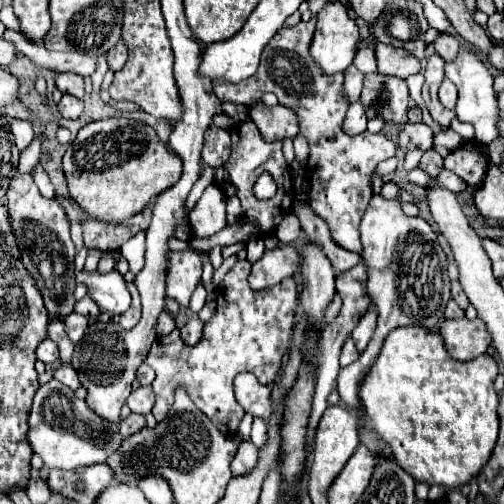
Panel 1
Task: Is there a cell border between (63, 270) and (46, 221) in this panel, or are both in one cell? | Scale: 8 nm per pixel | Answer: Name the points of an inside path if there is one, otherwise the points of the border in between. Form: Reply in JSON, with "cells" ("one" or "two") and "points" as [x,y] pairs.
{"cells":"one","points":[[49,246]]}

